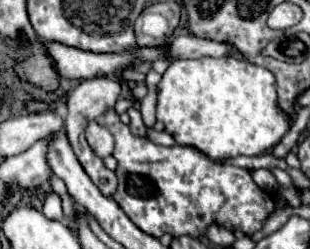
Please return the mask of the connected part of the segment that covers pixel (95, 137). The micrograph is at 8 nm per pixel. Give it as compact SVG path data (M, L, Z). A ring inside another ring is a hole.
M90 121L88 127L86 127L86 139L88 139L88 145L92 147L92 151L100 159L112 155L112 151L114 151L114 137L110 135L110 131L104 125L100 125L96 121Z

